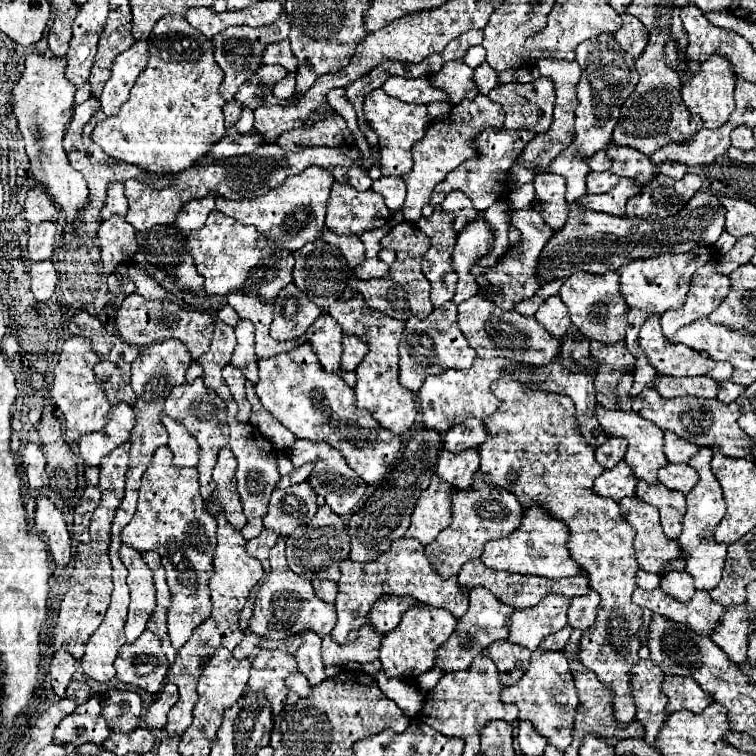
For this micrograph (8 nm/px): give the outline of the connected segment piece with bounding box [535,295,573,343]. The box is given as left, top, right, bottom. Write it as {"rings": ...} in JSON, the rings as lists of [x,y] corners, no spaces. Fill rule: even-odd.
{"rings":[[[559,295],[549,297],[535,313],[535,319],[539,321],[541,327],[545,327],[553,337],[557,337],[561,343],[567,339],[567,331],[573,327],[567,307],[563,307],[563,301]]]}

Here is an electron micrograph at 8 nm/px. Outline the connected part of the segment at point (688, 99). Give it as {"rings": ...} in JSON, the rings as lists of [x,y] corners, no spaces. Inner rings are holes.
{"rings":[[[711,55],[711,61],[707,59],[699,73],[691,79],[691,83],[685,83],[681,87],[681,97],[685,107],[699,115],[707,129],[717,129],[727,123],[731,111],[733,111],[733,91],[735,91],[735,75],[731,71],[731,65],[723,55]]]}

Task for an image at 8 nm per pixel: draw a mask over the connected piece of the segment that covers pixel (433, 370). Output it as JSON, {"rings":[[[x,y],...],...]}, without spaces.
{"rings":[[[453,301],[433,309],[427,319],[411,317],[405,323],[405,331],[399,345],[399,383],[417,393],[427,375],[439,375],[447,369],[467,369],[475,359],[475,351],[469,347],[465,335],[457,327],[457,305]]]}

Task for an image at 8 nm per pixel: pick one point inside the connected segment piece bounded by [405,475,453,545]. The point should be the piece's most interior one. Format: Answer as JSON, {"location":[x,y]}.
{"location":[432,514]}

